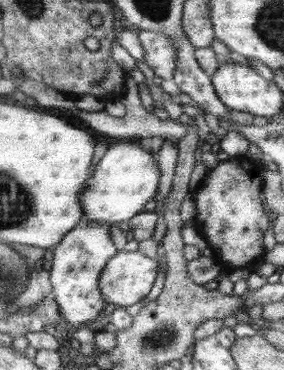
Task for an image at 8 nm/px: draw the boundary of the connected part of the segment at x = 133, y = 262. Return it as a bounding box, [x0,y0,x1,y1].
[99,251,157,308]

